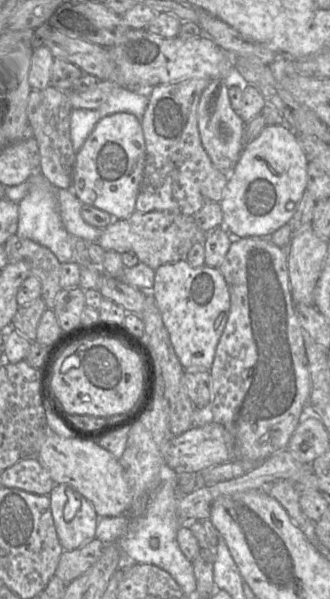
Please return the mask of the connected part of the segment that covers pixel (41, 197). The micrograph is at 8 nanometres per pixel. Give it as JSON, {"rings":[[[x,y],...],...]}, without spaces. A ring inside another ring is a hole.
{"rings":[[[36,171],[29,179],[31,186],[27,196],[19,202],[19,220],[16,235],[29,239],[49,249],[61,264],[76,262],[76,253],[70,245],[70,234],[65,229],[60,215],[58,202],[54,193],[55,188]]]}

